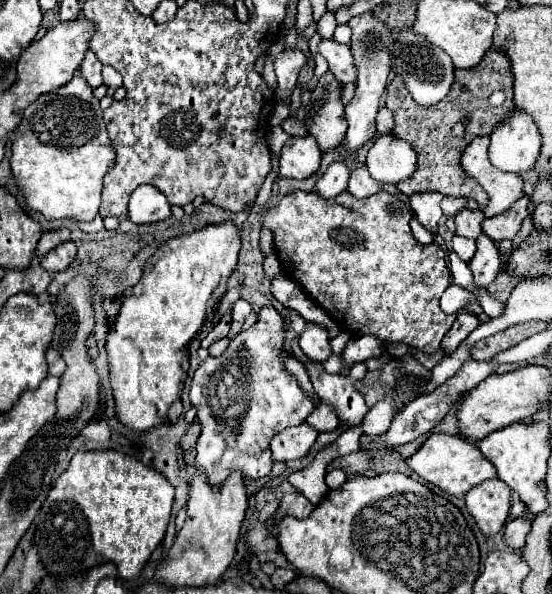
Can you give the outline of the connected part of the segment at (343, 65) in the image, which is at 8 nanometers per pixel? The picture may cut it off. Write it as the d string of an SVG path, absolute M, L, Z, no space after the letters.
M321 40L319 52L327 58L329 70L335 72L339 82L355 82L357 80L357 68L353 64L353 54L349 44L339 44L335 40Z

